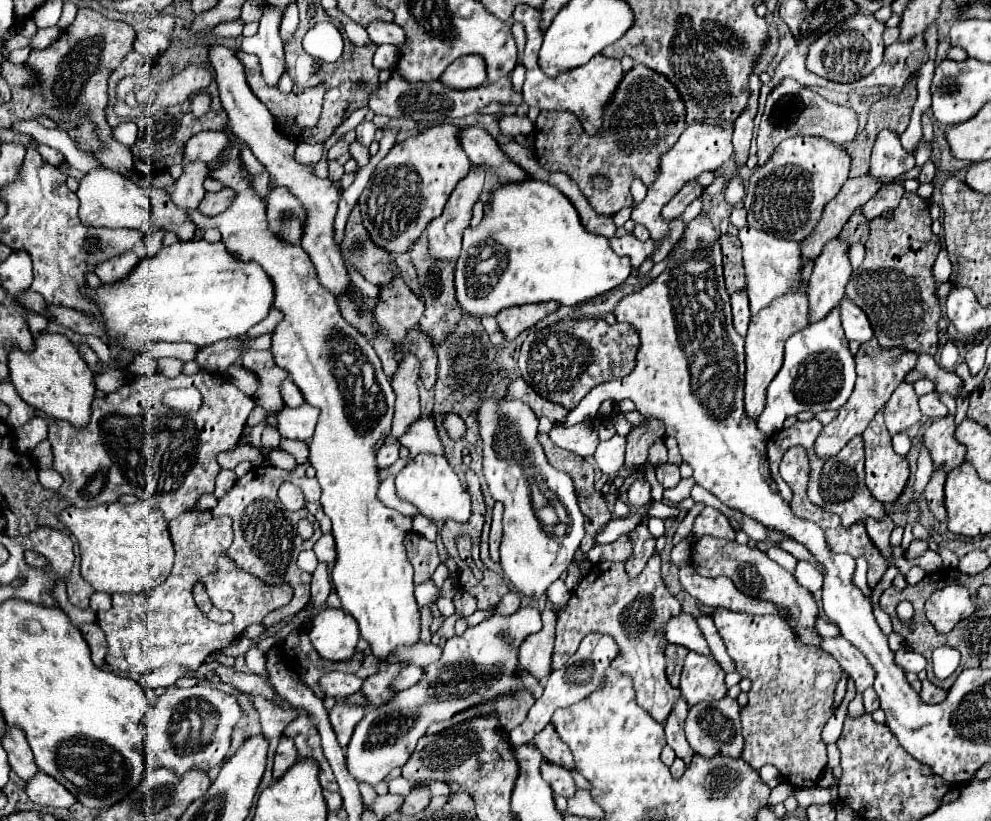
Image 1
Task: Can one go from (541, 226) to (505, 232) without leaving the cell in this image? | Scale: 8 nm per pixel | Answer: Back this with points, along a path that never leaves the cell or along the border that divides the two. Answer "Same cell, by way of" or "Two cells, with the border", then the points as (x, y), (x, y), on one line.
Same cell, by way of (523, 234)

